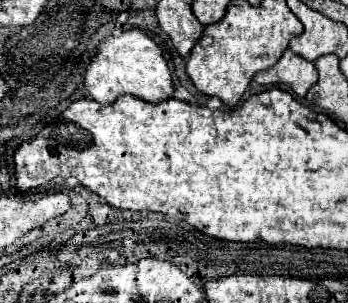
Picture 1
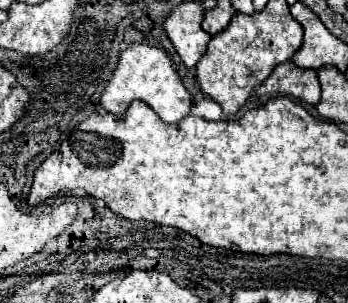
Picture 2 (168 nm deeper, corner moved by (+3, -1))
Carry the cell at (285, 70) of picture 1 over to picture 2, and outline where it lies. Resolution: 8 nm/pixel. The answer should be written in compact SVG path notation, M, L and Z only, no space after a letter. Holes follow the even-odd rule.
M290 60L276 66L274 72L256 86L256 92L294 96L306 104L316 106L320 100L320 82L316 70L302 70Z

